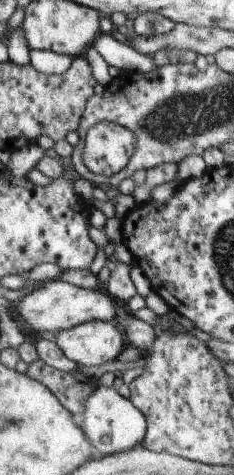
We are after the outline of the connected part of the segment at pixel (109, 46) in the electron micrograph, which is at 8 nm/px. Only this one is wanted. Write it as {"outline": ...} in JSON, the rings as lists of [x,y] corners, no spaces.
{"outline":[[[100,32],[94,40],[94,48],[104,60],[114,68],[123,72],[152,72],[157,68],[153,56],[144,56],[140,52],[136,52],[134,48],[126,46],[115,40],[110,32]]]}

